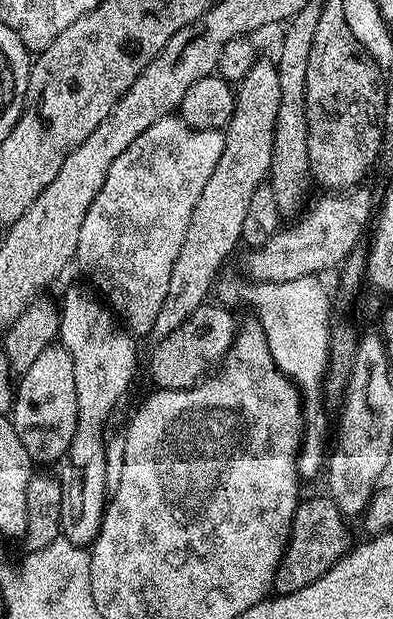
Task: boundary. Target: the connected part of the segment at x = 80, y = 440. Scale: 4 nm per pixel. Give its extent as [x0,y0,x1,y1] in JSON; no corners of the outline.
[57,288,136,545]

